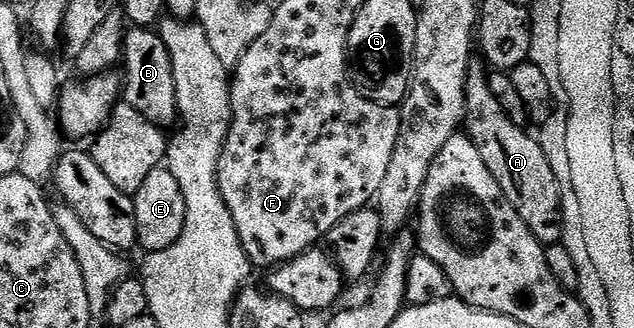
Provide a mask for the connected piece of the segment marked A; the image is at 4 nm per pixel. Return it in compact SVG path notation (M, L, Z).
M472 57L467 65L467 79L465 80L465 112L463 113L465 133L473 140L473 144L481 152L481 160L485 160L485 168L493 172L493 180L501 184L501 192L513 204L517 216L525 220L529 232L533 232L536 240L544 244L560 241L563 237L563 216L565 213L565 200L559 194L557 176L553 176L553 168L549 168L549 160L545 160L545 152L539 146L539 139L527 135L524 127L519 126L501 108L497 96L493 96L493 88L489 88L489 70L482 57Z

